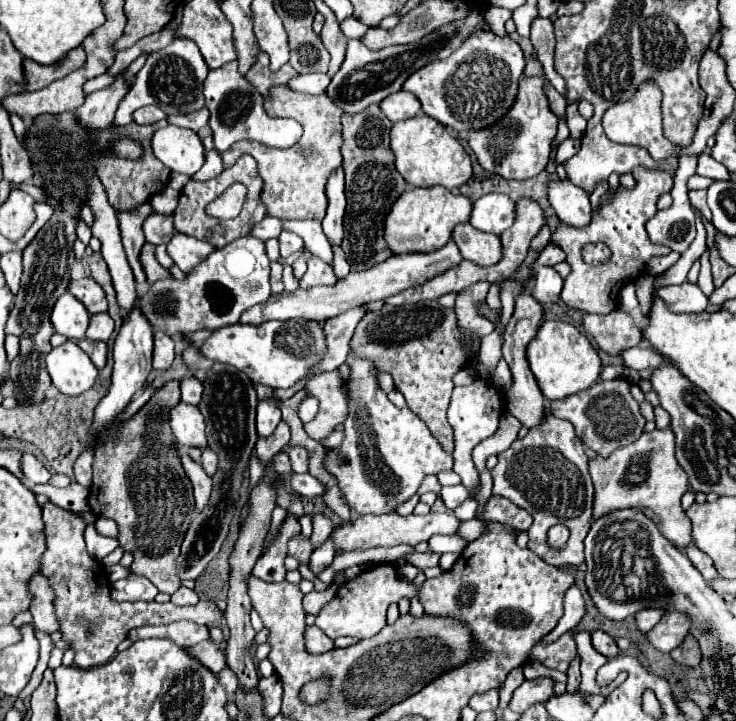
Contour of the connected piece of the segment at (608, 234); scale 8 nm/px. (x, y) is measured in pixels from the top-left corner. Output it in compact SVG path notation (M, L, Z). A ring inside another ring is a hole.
M645 166L635 168L633 178L637 180L635 188L627 190L619 186L613 194L603 194L599 208L591 214L591 222L585 228L575 228L559 220L557 230L551 236L551 242L561 246L567 252L567 262L571 264L571 274L565 278L561 300L567 308L575 308L587 314L607 314L617 308L617 294L627 282L635 282L645 274L647 262L653 256L665 256L671 250L666 246L655 246L645 232L645 222L655 216L657 200L661 194L673 188L673 174L661 170L647 170ZM589 242L603 242L611 250L609 262L601 266L589 266L583 262L581 248Z

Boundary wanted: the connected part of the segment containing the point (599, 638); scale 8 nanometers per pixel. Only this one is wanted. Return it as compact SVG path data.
M595 630L595 632L591 634L591 638L593 638L595 650L599 650L603 656L607 656L607 658L619 656L619 648L617 648L617 644L615 644L615 652L613 652L613 638L611 638L607 632Z

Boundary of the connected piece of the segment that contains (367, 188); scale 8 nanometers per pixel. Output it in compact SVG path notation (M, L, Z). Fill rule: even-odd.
M369 106L359 114L343 114L343 168L345 168L345 194L347 194L347 214L345 214L345 238L343 250L351 270L369 270L391 256L391 250L383 238L385 216L389 214L395 200L407 190L407 182L395 168L395 156L389 146L391 132L389 118L381 108Z

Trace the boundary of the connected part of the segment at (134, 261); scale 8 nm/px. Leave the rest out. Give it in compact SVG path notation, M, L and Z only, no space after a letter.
M143 202L141 206L133 208L133 210L119 210L117 218L119 218L119 228L121 228L121 242L129 260L129 266L133 270L135 282L137 282L137 294L143 296L149 290L147 278L143 274L143 268L139 264L139 250L145 244L145 234L143 234L143 222L145 218L153 212L151 202Z

